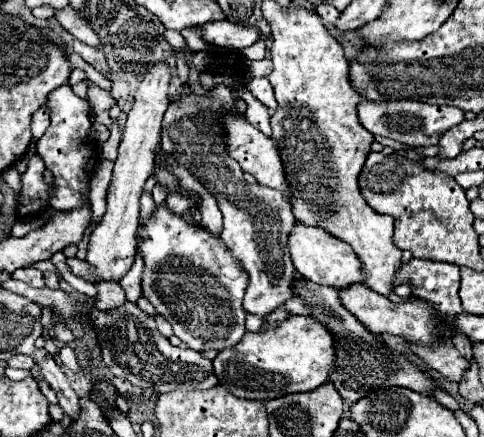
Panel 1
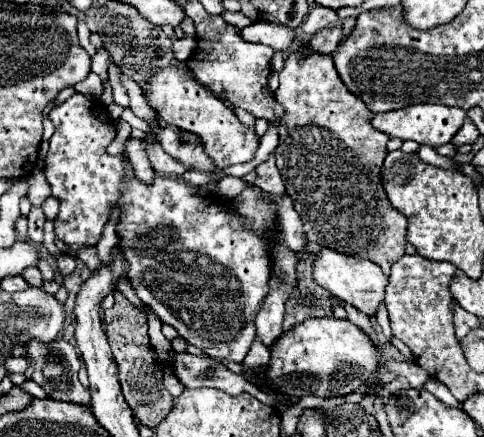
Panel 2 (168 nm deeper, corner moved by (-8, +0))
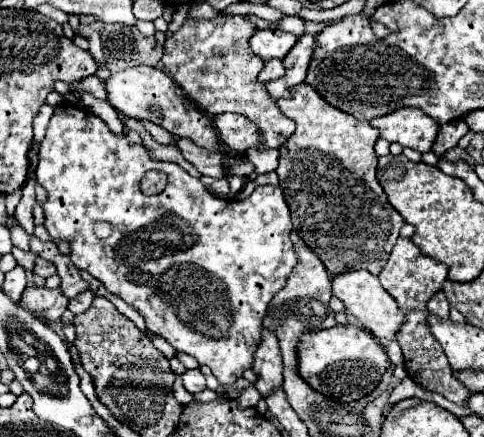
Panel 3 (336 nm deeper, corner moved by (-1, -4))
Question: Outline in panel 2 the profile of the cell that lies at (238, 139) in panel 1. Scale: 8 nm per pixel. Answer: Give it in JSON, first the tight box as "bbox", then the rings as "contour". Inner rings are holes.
{"bbox":[144,64,260,168],"contour":[[[172,64],[156,72],[156,76],[152,76],[148,84],[144,84],[144,94],[148,98],[148,104],[160,116],[160,120],[176,128],[198,134],[206,146],[206,154],[216,162],[216,166],[224,168],[240,162],[250,162],[254,158],[260,146],[260,138],[256,130],[244,126],[238,120],[238,116],[232,112],[232,108],[226,106],[224,100],[214,96],[202,84],[198,84],[198,80],[190,74],[186,66]]]}

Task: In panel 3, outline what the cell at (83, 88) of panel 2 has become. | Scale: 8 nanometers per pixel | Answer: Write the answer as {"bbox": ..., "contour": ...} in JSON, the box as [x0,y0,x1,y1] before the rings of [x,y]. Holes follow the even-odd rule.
{"bbox":[81,76,105,98],"contour":[[[97,76],[85,78],[81,84],[83,84],[83,88],[85,88],[87,92],[91,92],[95,98],[105,98],[105,88],[103,88],[103,82],[101,82]]]}

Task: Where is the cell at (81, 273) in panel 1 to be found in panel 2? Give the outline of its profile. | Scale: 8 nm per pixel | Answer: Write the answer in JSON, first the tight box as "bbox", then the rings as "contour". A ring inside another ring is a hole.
{"bbox":[58,254,76,276],"contour":[[[72,254],[60,256],[60,258],[58,258],[58,270],[60,270],[62,276],[72,274],[72,272],[76,270],[76,256],[72,256]]]}

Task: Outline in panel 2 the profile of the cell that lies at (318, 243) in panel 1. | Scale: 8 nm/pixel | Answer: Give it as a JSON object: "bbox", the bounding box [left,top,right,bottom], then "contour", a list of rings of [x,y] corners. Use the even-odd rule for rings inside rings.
{"bbox":[312,248,388,316],"contour":[[[320,248],[316,252],[314,258],[314,272],[312,278],[326,288],[332,296],[338,296],[342,300],[346,300],[348,304],[356,306],[358,310],[362,310],[368,316],[374,316],[378,310],[378,304],[384,300],[384,288],[388,284],[388,278],[384,276],[382,268],[366,258],[358,258],[358,256],[348,256],[348,254],[340,254],[332,248]]]}

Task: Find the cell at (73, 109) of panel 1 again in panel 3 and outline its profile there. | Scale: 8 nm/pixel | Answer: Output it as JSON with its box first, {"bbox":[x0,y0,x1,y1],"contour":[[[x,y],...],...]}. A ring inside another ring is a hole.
{"bbox":[35,104,297,384],"contour":[[[71,104],[55,106],[55,114],[49,120],[45,138],[39,144],[39,164],[37,164],[37,170],[35,170],[35,178],[47,190],[47,200],[43,202],[43,210],[45,210],[43,226],[47,228],[47,234],[51,236],[51,240],[53,242],[69,240],[71,242],[71,260],[73,260],[73,264],[81,270],[87,270],[109,292],[113,292],[115,296],[125,300],[129,306],[133,306],[145,318],[149,332],[165,338],[175,350],[193,356],[199,364],[209,366],[213,376],[219,380],[219,384],[233,384],[237,378],[241,378],[241,374],[245,370],[253,368],[255,350],[257,350],[257,346],[263,338],[263,316],[267,312],[267,306],[269,306],[271,298],[281,290],[281,286],[285,286],[285,280],[287,280],[287,276],[289,276],[289,272],[295,264],[295,258],[297,258],[295,248],[289,240],[289,232],[293,230],[291,214],[289,214],[289,208],[287,208],[285,198],[283,198],[283,190],[279,186],[257,186],[255,192],[243,202],[229,200],[229,198],[225,198],[225,200],[217,198],[217,196],[213,196],[211,192],[207,192],[203,188],[201,180],[189,176],[181,166],[173,164],[173,162],[153,160],[143,142],[141,144],[131,144],[127,140],[127,136],[115,136],[99,116],[89,112],[87,108],[71,106]],[[153,168],[165,172],[169,182],[167,182],[167,188],[161,194],[145,196],[139,190],[139,180],[143,178],[143,174],[147,170],[153,170]],[[93,226],[95,226],[95,232],[93,232]],[[141,228],[145,228],[145,234],[133,234],[133,232],[139,232]],[[101,238],[105,240],[101,240]]]}

